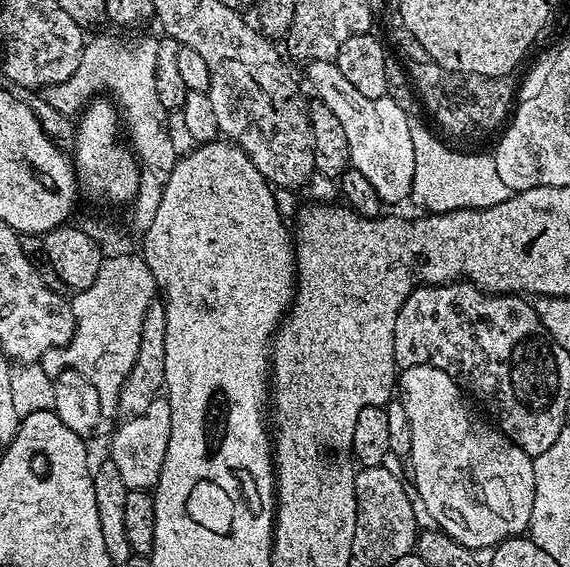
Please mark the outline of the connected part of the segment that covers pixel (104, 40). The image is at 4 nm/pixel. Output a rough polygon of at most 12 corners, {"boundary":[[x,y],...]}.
{"boundary":[[98,36],[76,74],[45,89],[73,117],[99,94],[116,105],[141,167],[180,152],[156,95],[158,40]]}

